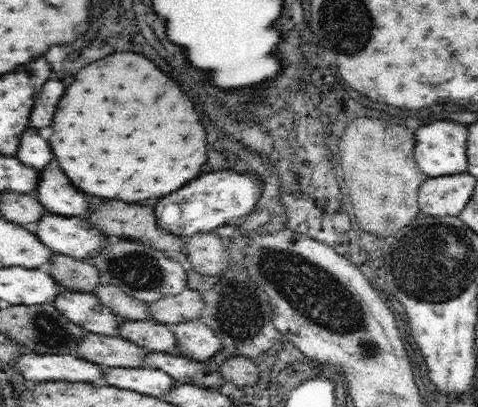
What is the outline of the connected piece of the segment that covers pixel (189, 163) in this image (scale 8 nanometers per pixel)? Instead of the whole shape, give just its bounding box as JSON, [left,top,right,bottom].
[51,53,207,203]

